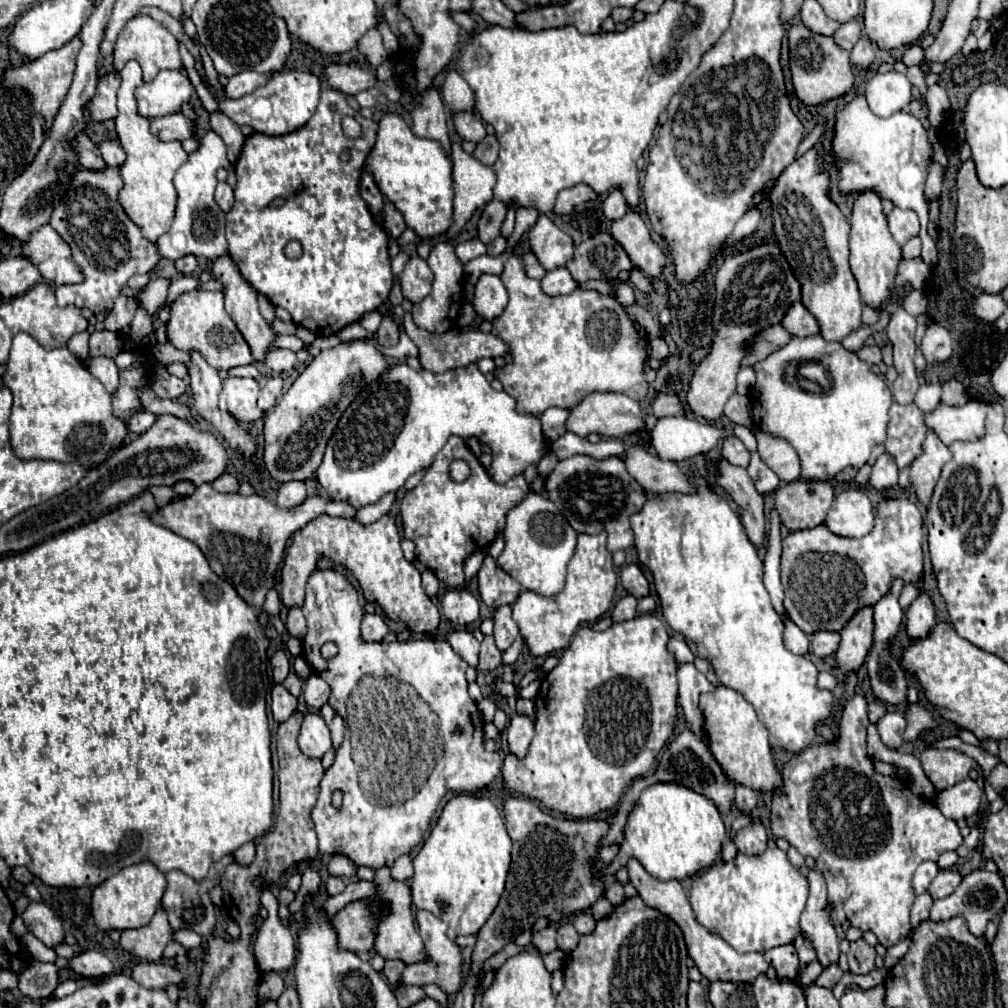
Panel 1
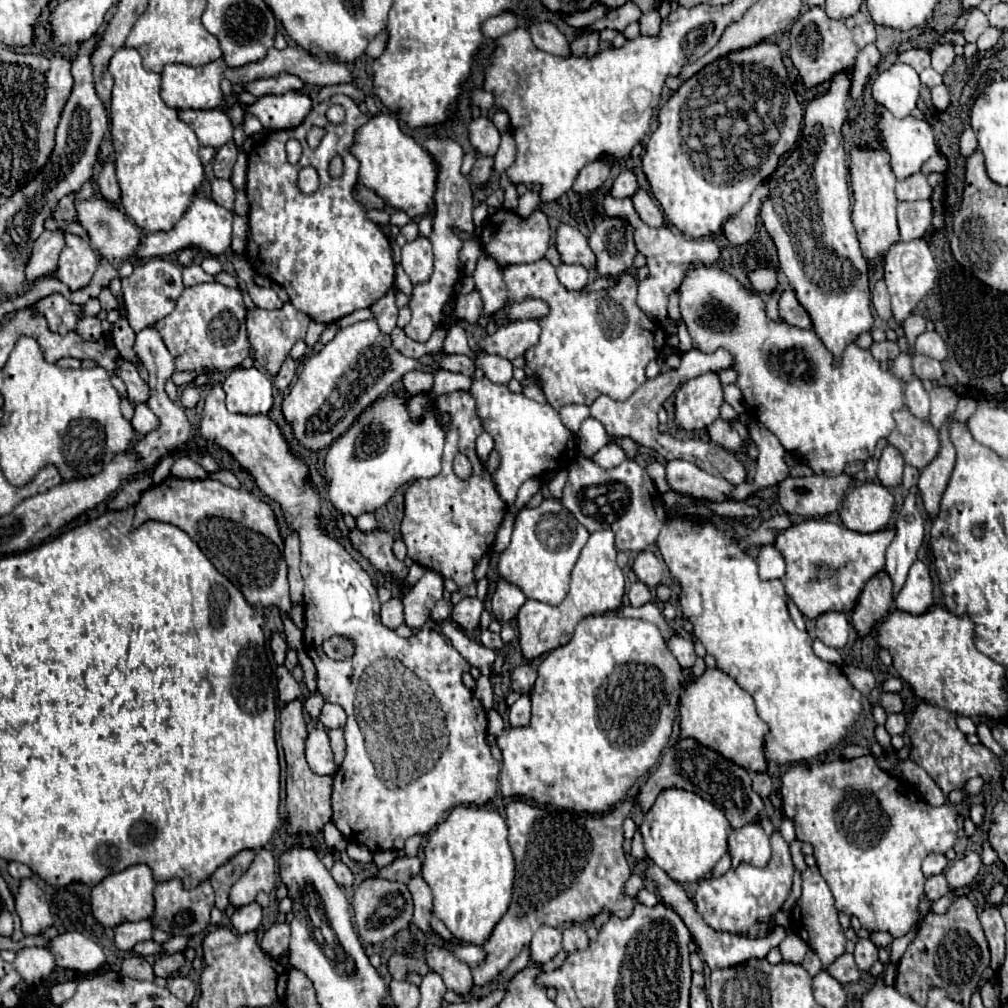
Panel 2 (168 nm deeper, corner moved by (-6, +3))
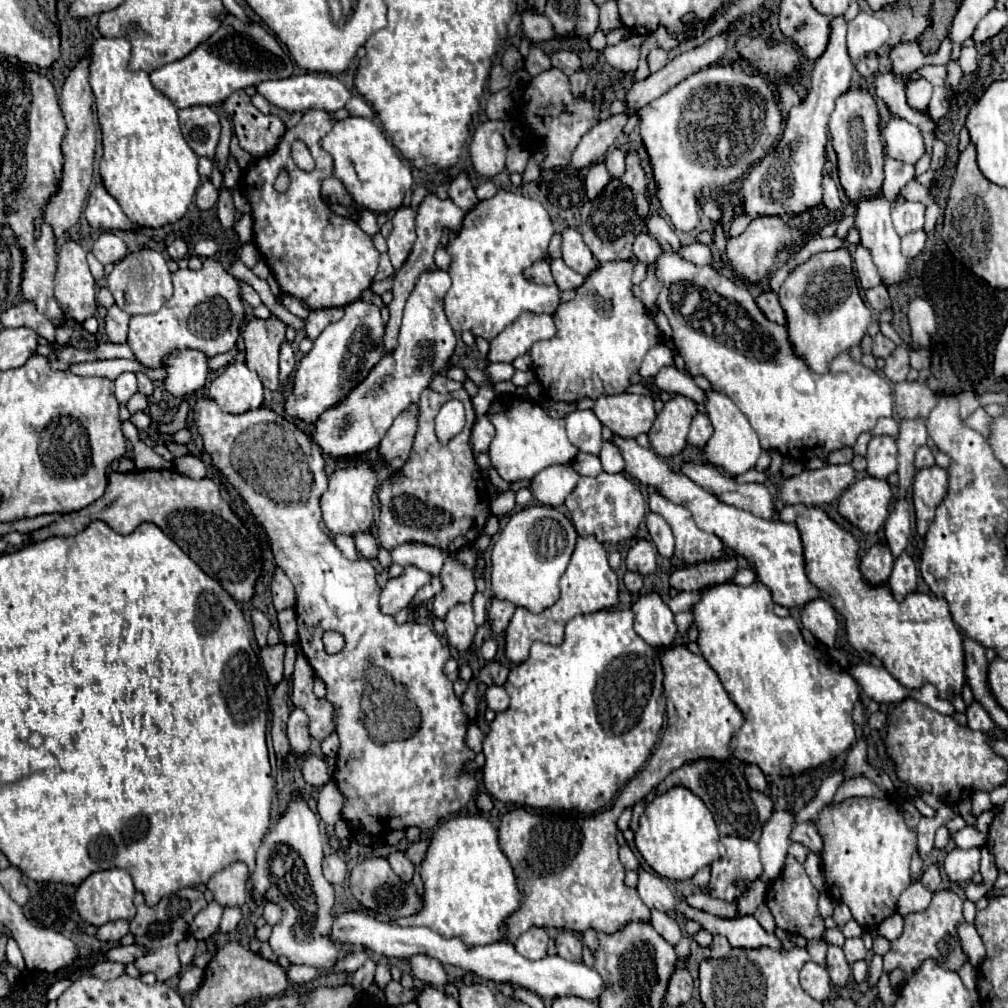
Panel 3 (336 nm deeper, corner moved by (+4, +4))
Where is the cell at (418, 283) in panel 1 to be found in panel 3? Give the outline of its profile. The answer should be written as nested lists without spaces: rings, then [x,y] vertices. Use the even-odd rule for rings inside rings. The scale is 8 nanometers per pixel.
[[[408,206],[398,208],[396,214],[392,216],[394,230],[388,238],[388,256],[390,256],[390,262],[396,270],[402,268],[404,260],[408,260],[408,256],[412,252],[412,244],[416,242],[414,218],[416,218],[416,212]]]

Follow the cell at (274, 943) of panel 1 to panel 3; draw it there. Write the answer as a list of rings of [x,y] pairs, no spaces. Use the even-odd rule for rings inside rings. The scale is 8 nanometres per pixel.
[[[234,862],[210,878],[208,890],[214,894],[220,906],[242,906],[248,898],[244,888],[246,878],[248,878],[246,864]]]

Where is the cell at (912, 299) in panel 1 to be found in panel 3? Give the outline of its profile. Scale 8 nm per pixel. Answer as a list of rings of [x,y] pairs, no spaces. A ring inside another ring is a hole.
[[[900,344],[888,358],[886,358],[886,366],[884,366],[884,374],[890,382],[898,384],[904,382],[906,376],[910,372],[910,364],[908,364],[908,348],[904,344]]]

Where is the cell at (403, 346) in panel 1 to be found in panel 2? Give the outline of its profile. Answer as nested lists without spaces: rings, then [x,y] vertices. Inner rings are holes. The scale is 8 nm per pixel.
[[[438,353],[438,355],[434,355],[438,361],[440,361],[440,365],[444,365],[444,369],[446,371],[454,371],[454,373],[462,373],[462,375],[472,375],[474,373],[474,361],[472,359],[468,359],[468,357],[464,357],[464,355],[446,355],[446,353]]]

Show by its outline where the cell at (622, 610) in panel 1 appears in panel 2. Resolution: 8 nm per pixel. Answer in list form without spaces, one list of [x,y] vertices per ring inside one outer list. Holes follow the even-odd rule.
[[[636,581],[636,583],[632,583],[628,597],[630,597],[632,607],[640,607],[640,605],[644,605],[644,603],[648,603],[652,599],[652,593],[650,593],[648,585],[644,585],[642,581]]]

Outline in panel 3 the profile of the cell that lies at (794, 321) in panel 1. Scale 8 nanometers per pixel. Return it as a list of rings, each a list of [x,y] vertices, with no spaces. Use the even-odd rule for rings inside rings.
[[[762,292],[756,298],[756,304],[766,314],[768,320],[772,320],[776,324],[786,324],[786,314],[784,314],[784,310],[780,306],[780,300],[778,300],[778,294],[776,292]]]

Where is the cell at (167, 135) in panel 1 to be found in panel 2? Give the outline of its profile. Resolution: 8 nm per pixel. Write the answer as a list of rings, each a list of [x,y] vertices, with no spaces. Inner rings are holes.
[[[210,109],[210,111],[180,111],[182,121],[190,123],[200,145],[206,147],[222,147],[232,141],[234,125],[224,109]]]

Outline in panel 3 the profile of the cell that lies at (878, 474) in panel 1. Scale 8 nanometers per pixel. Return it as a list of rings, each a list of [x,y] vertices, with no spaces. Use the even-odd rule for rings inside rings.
[[[872,436],[868,444],[868,474],[880,480],[886,480],[896,472],[896,440],[890,436]]]

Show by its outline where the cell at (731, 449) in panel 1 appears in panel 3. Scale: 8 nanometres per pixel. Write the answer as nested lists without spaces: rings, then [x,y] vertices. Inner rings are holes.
[[[698,414],[692,420],[690,434],[688,434],[688,444],[698,446],[698,448],[704,448],[710,438],[712,438],[712,422],[708,420],[706,414]]]

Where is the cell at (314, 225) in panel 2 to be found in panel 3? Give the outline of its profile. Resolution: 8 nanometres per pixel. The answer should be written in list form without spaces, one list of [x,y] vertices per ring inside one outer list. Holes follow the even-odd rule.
[[[306,112],[294,128],[284,132],[276,150],[254,160],[240,180],[240,192],[246,196],[252,212],[256,250],[278,280],[282,294],[302,300],[310,310],[344,308],[360,300],[362,292],[370,288],[378,272],[380,258],[372,238],[358,226],[358,222],[332,212],[320,196],[322,182],[334,174],[334,160],[324,148],[320,148],[320,140],[334,124],[336,120],[330,112]],[[294,140],[302,140],[312,152],[316,162],[312,172],[300,170],[292,160],[290,146]],[[282,168],[290,174],[290,188],[286,192],[276,192],[274,180]]]

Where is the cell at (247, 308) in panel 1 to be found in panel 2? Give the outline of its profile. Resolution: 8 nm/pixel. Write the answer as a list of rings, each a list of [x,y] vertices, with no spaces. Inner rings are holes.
[[[290,301],[284,303],[280,309],[274,309],[274,311],[266,311],[260,307],[248,311],[246,327],[248,327],[248,337],[250,337],[250,345],[254,349],[254,359],[256,359],[258,367],[274,377],[280,371],[284,359],[288,357],[288,351],[292,349],[292,345],[298,339],[306,337],[308,323],[310,323],[310,317],[306,313],[298,311]]]

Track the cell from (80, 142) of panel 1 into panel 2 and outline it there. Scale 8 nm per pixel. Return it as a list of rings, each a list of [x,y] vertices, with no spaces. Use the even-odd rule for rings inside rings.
[[[112,163],[102,165],[102,171],[98,175],[98,185],[100,185],[102,197],[108,199],[118,209],[122,209],[122,205],[120,205],[120,187],[118,187],[118,181],[116,181],[116,167]]]

